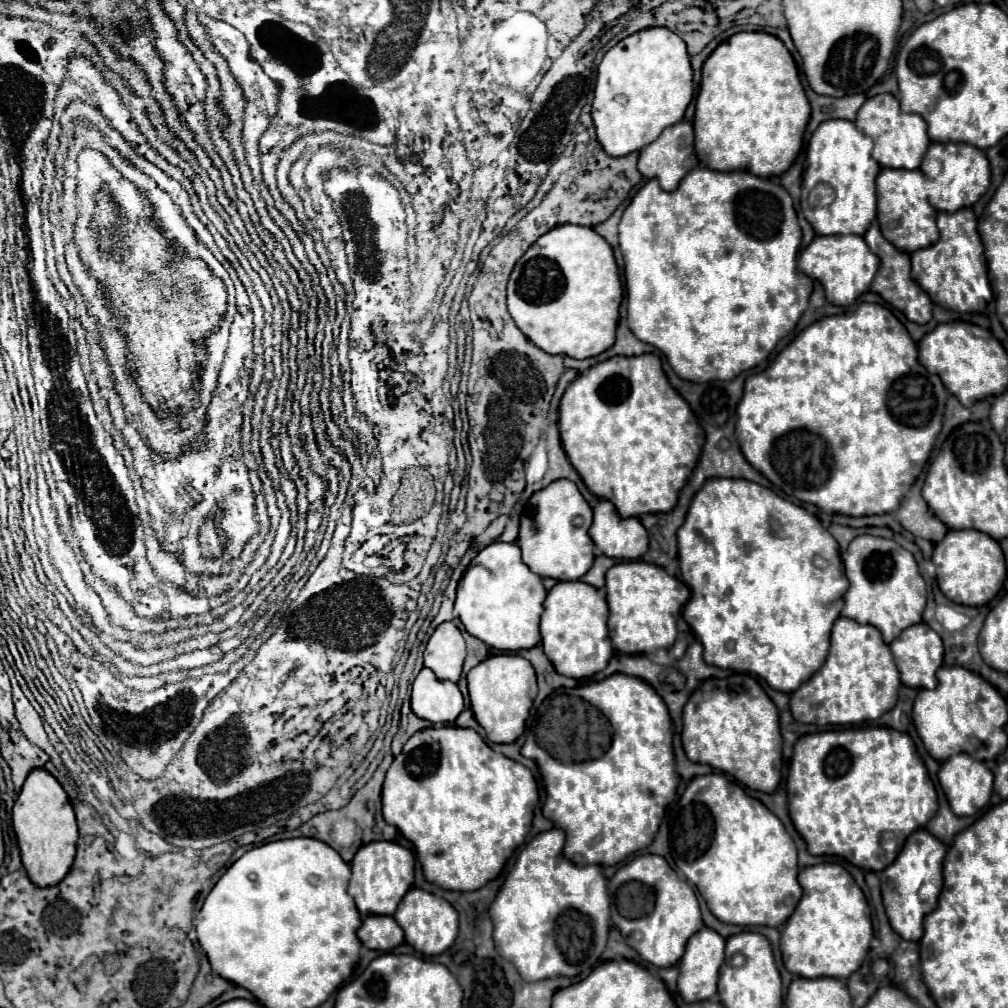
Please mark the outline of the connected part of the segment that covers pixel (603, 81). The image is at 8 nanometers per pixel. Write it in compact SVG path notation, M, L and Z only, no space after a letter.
M648 27L618 41L600 61L592 121L604 151L612 157L640 151L666 127L684 119L694 83L690 55L680 35L666 27Z

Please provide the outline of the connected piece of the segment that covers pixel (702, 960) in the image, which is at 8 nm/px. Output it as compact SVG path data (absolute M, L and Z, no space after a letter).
M702 927L700 931L696 931L688 939L686 951L680 959L680 977L678 977L678 989L680 989L680 995L684 997L684 1001L688 1001L688 1003L704 1001L704 999L710 999L716 993L718 971L720 971L722 963L726 961L724 943L726 943L726 939L710 927Z

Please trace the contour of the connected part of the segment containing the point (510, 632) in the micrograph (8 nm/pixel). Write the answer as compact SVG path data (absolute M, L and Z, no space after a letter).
M492 543L484 547L466 569L458 583L454 613L464 623L466 631L486 645L500 651L530 649L540 641L540 617L546 589L542 577L530 571L520 559L516 543Z

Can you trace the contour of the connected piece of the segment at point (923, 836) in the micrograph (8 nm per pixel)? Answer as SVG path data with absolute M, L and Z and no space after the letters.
M918 829L914 831L914 835L910 835L910 839L906 839L894 863L880 873L886 915L892 929L902 939L920 941L924 917L938 907L938 895L943 888L942 870L945 856L946 845L934 835L930 835L926 829Z

